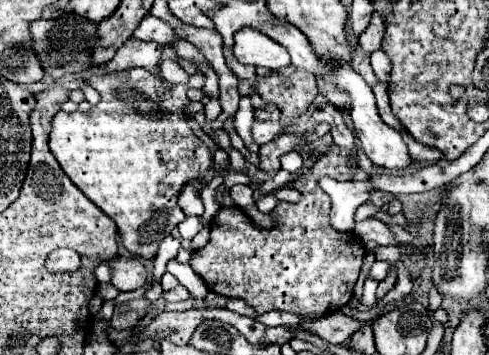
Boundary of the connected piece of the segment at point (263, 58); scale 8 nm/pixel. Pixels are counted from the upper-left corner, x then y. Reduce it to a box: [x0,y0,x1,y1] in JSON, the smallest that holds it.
[234,29,290,69]

